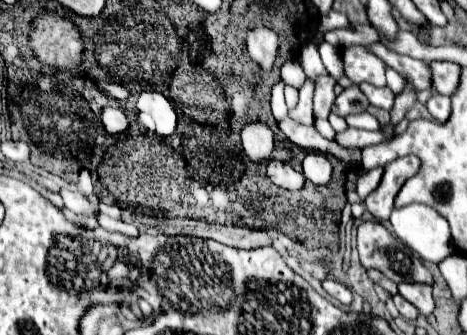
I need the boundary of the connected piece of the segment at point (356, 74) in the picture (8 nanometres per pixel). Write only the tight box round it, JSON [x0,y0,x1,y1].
[343,45,387,86]

